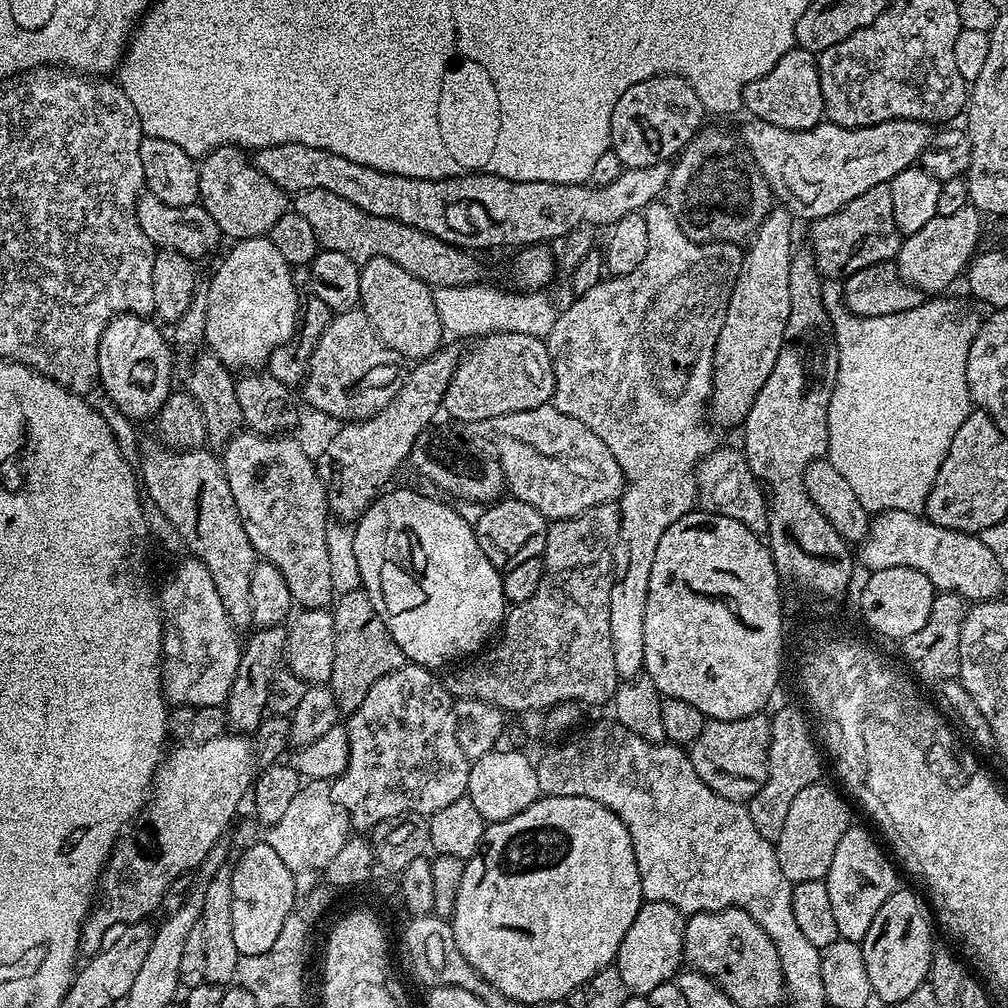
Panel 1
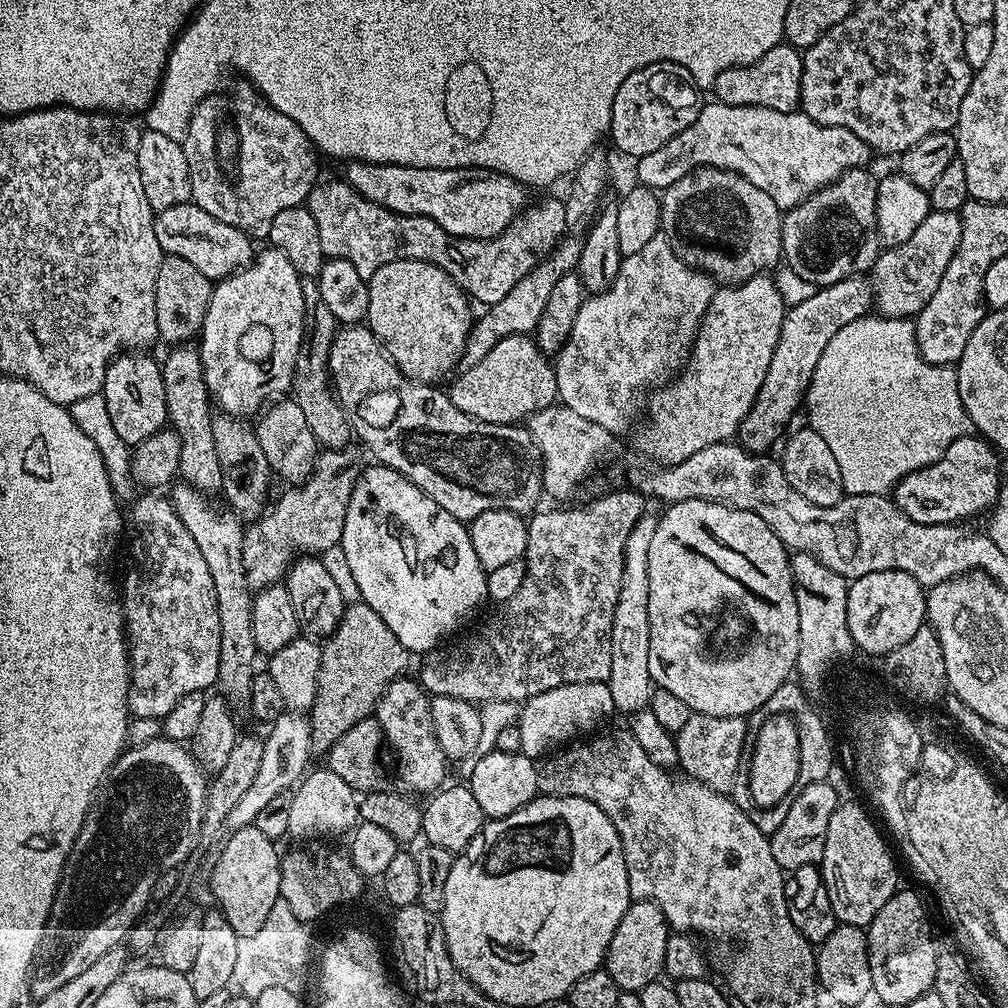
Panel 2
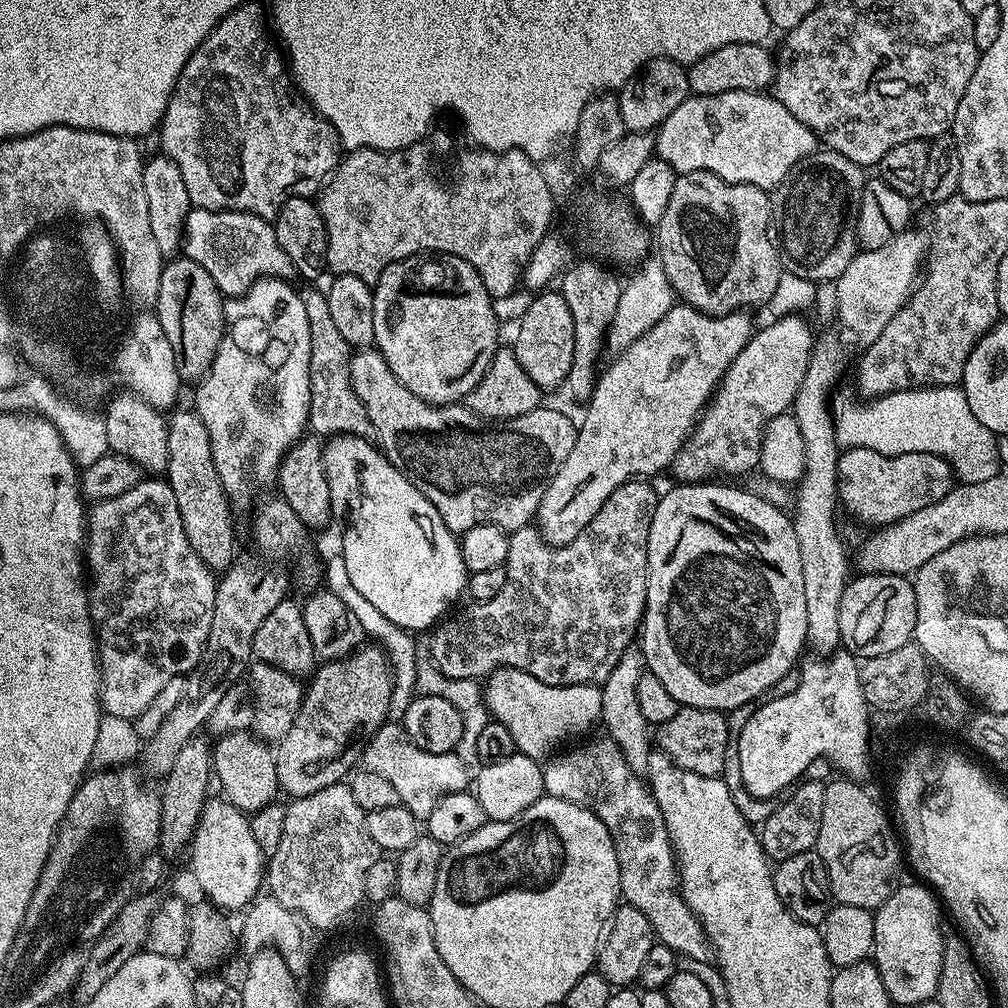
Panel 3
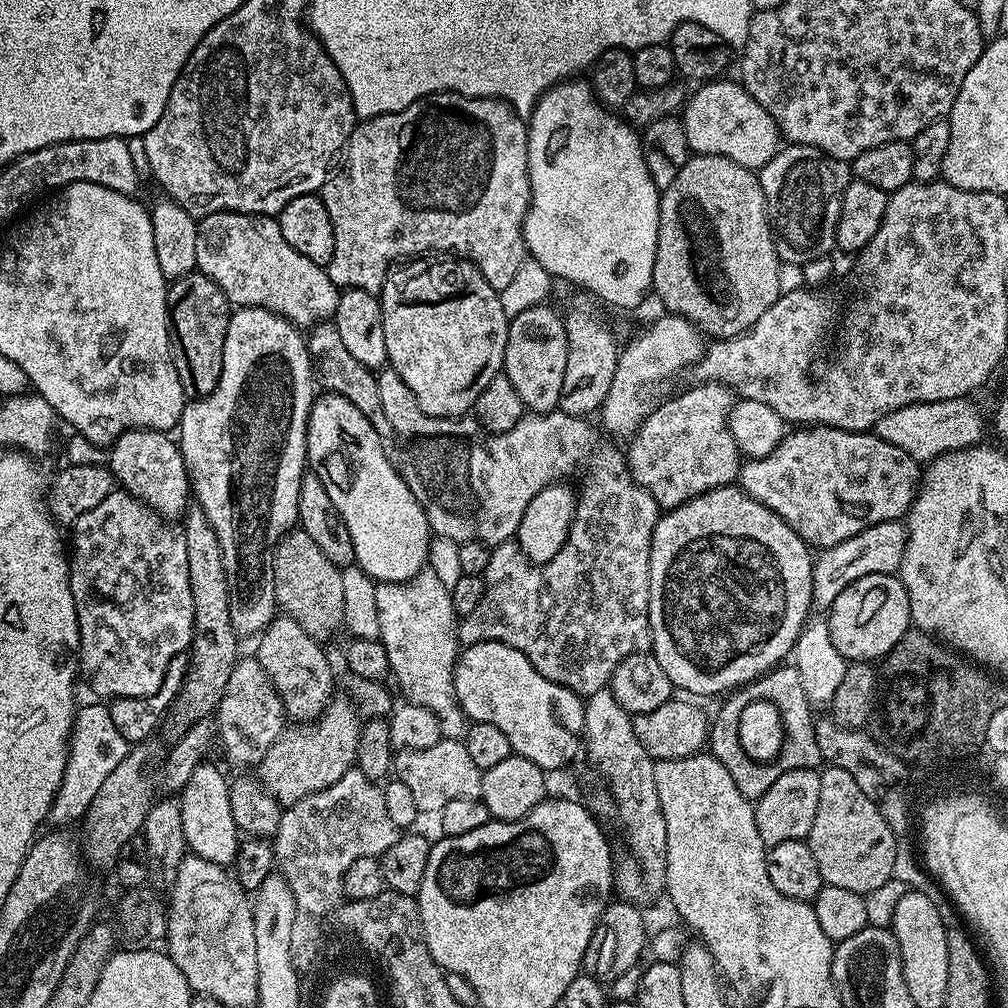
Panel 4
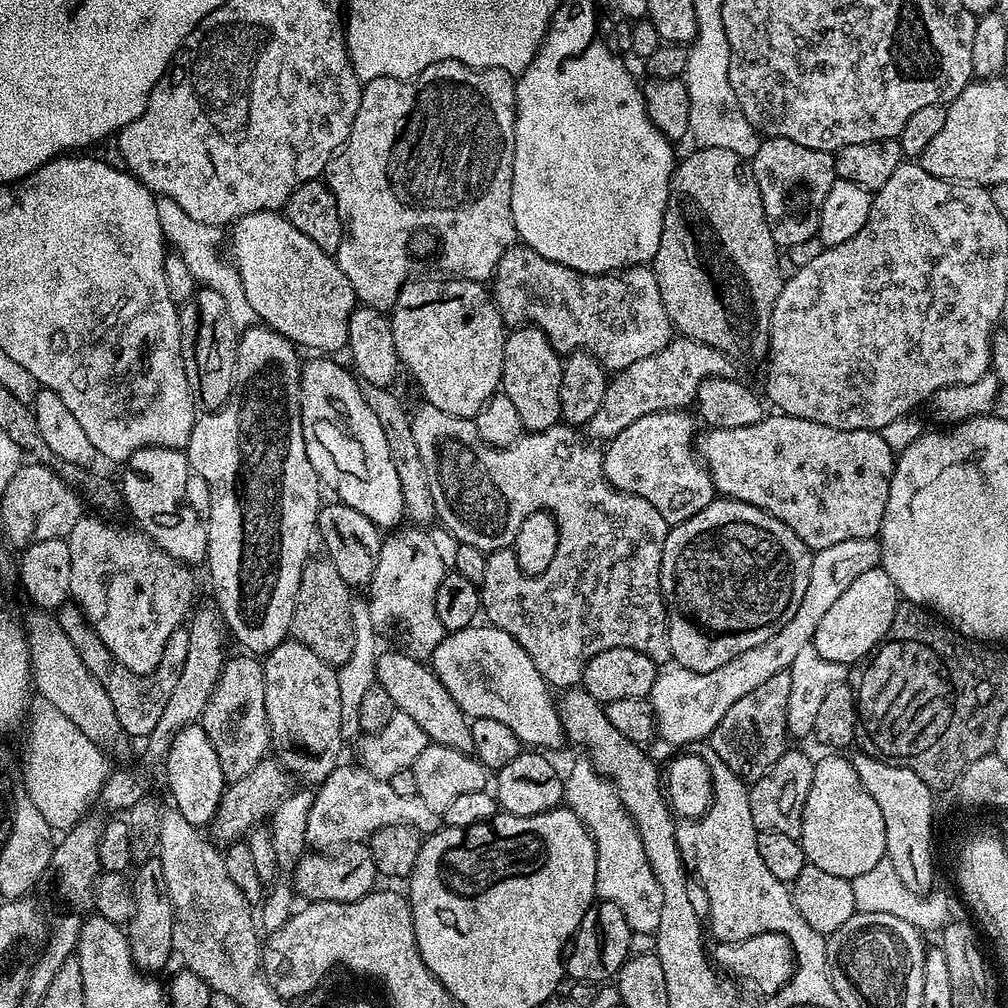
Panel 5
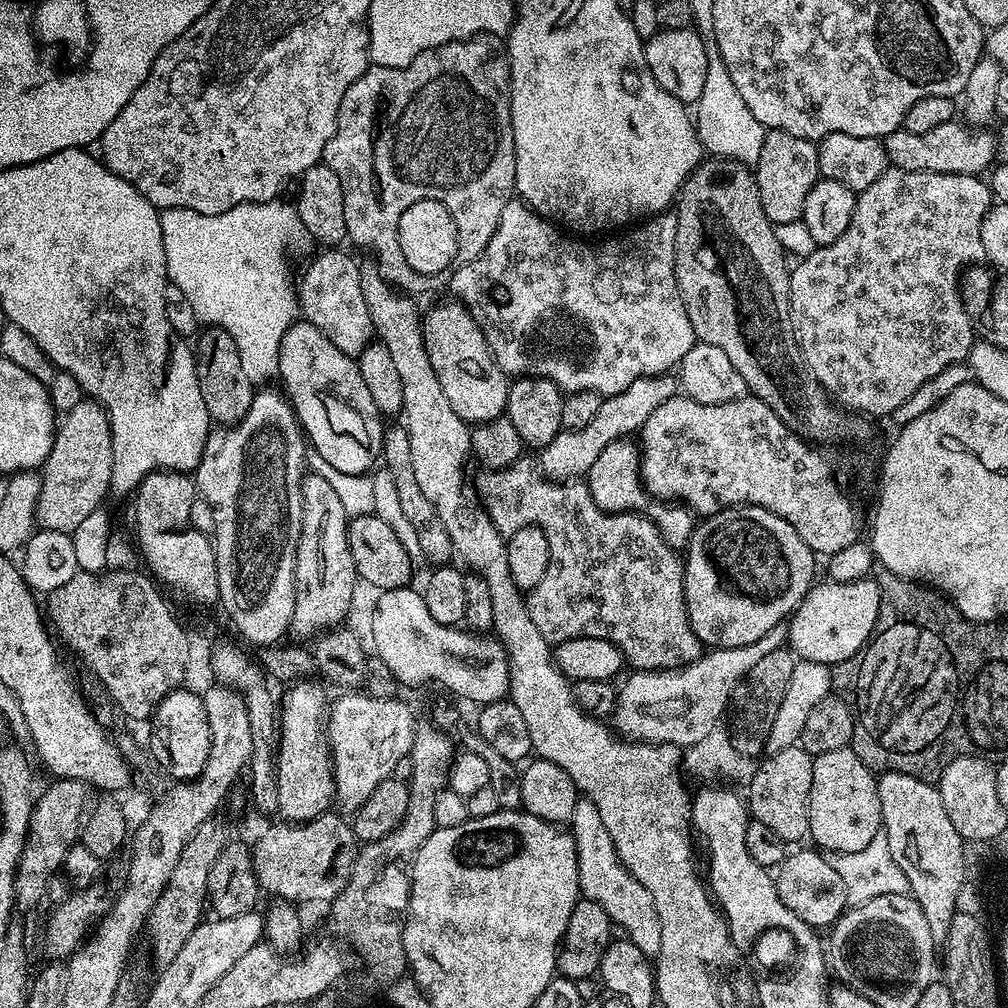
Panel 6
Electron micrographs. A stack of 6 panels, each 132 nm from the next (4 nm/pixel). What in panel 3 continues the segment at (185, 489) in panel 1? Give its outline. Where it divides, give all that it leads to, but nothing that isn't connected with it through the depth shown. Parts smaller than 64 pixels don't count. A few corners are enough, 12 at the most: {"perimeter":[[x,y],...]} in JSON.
{"perimeter":[[255,731],[212,750],[223,799],[245,814],[281,791],[276,753]]}

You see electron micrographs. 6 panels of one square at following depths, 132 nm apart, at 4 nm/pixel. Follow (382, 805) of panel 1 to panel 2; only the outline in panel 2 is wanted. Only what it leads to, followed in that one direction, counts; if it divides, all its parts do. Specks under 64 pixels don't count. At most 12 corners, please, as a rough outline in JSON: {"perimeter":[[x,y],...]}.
{"perimeter":[[419,679],[386,686],[374,717],[403,787],[431,794],[450,761]]}

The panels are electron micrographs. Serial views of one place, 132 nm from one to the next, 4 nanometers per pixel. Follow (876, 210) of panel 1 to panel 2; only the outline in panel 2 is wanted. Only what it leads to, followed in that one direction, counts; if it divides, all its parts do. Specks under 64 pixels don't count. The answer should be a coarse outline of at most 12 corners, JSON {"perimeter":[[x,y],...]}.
{"perimeter":[[843,172],[783,213],[782,260],[811,286],[882,251],[877,177]]}

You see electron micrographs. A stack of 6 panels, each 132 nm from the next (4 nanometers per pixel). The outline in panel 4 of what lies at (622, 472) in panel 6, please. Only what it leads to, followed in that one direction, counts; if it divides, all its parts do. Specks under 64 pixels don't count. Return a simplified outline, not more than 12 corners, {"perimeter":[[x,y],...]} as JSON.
{"perimeter":[[693,383],[644,419],[628,469],[662,510],[735,485],[734,393]]}

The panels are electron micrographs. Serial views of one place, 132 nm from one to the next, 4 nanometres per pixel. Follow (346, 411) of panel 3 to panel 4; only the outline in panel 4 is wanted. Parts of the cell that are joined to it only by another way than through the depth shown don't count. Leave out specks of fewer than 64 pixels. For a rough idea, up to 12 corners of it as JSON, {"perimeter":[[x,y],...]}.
{"perimeter":[[331,319],[306,332],[321,389],[392,432],[375,371],[346,351]]}

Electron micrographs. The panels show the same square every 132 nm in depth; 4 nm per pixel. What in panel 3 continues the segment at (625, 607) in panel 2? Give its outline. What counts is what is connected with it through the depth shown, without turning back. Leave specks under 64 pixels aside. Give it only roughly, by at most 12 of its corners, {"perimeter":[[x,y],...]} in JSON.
{"perimeter":[[624,651],[600,688],[607,739],[644,774],[648,719],[638,706],[639,651]]}

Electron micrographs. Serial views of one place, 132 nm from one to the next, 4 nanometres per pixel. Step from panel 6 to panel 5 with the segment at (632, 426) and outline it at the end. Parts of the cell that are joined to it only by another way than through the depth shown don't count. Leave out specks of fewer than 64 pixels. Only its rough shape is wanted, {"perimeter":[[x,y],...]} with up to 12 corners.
{"perimeter":[[687,338],[609,379],[586,426],[607,442],[646,414],[687,409],[729,375],[723,352]]}

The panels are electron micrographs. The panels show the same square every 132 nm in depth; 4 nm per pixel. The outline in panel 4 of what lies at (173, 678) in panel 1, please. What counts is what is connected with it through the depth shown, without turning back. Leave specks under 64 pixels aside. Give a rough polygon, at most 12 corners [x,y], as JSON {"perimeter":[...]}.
{"perimeter":[[112,491],[71,525],[79,671],[152,696],[196,633],[184,533]]}

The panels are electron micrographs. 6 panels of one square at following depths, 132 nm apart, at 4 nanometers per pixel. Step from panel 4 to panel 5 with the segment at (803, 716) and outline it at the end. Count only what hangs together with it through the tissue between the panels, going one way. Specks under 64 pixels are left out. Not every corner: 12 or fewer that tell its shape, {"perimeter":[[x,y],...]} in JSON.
{"perimeter":[[790,674],[738,698],[714,754],[751,782],[789,751]]}

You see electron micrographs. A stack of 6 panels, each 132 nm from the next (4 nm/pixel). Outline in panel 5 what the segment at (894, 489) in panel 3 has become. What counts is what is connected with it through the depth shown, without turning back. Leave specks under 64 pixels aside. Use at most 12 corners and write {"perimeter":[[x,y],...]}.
{"perimeter":[[768,414],[708,428],[717,493],[810,550],[880,535],[876,430]]}

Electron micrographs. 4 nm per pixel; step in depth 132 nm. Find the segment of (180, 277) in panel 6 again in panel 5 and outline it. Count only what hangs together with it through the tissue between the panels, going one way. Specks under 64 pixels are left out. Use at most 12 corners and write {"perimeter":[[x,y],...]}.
{"perimeter":[[157,199],[158,226],[197,285],[218,290],[237,329],[258,317],[220,257],[221,229]]}

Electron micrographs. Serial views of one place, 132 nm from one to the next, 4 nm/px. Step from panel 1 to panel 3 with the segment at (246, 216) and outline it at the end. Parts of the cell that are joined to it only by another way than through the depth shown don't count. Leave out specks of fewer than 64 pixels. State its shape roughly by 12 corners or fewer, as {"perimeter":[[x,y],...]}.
{"perimeter":[[266,8],[194,50],[160,121],[193,208],[265,218],[342,152]]}

